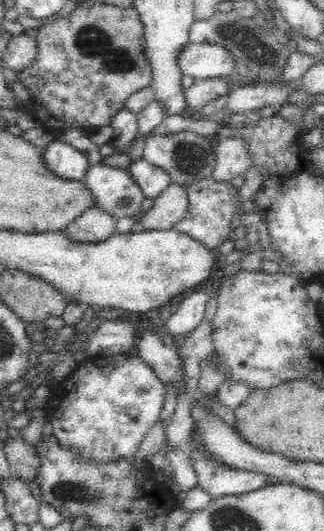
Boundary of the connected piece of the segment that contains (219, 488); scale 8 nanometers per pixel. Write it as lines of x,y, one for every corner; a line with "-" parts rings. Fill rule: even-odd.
195,421
192,433
188,437
191,447
191,465
197,475
198,487
203,488
213,499
224,494
242,495
264,487
270,479
263,473
248,472
218,462
204,450
199,435
195,431

